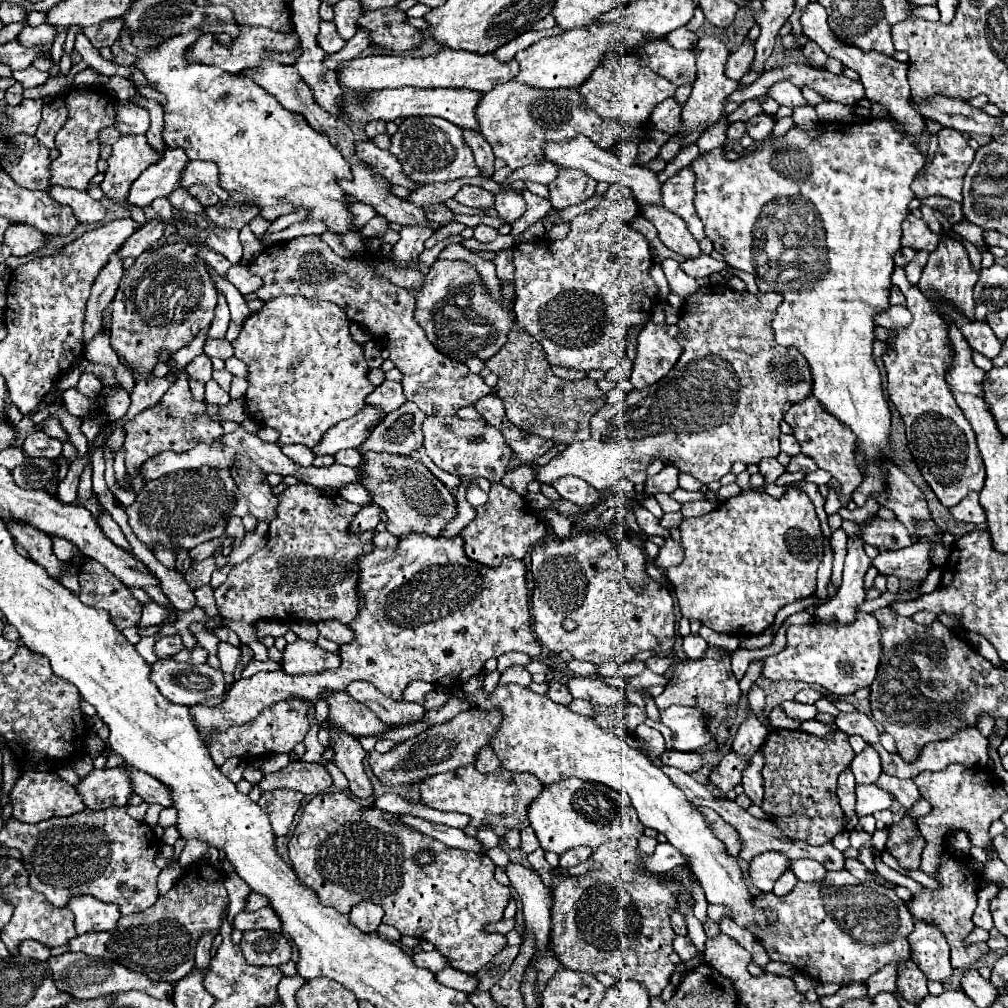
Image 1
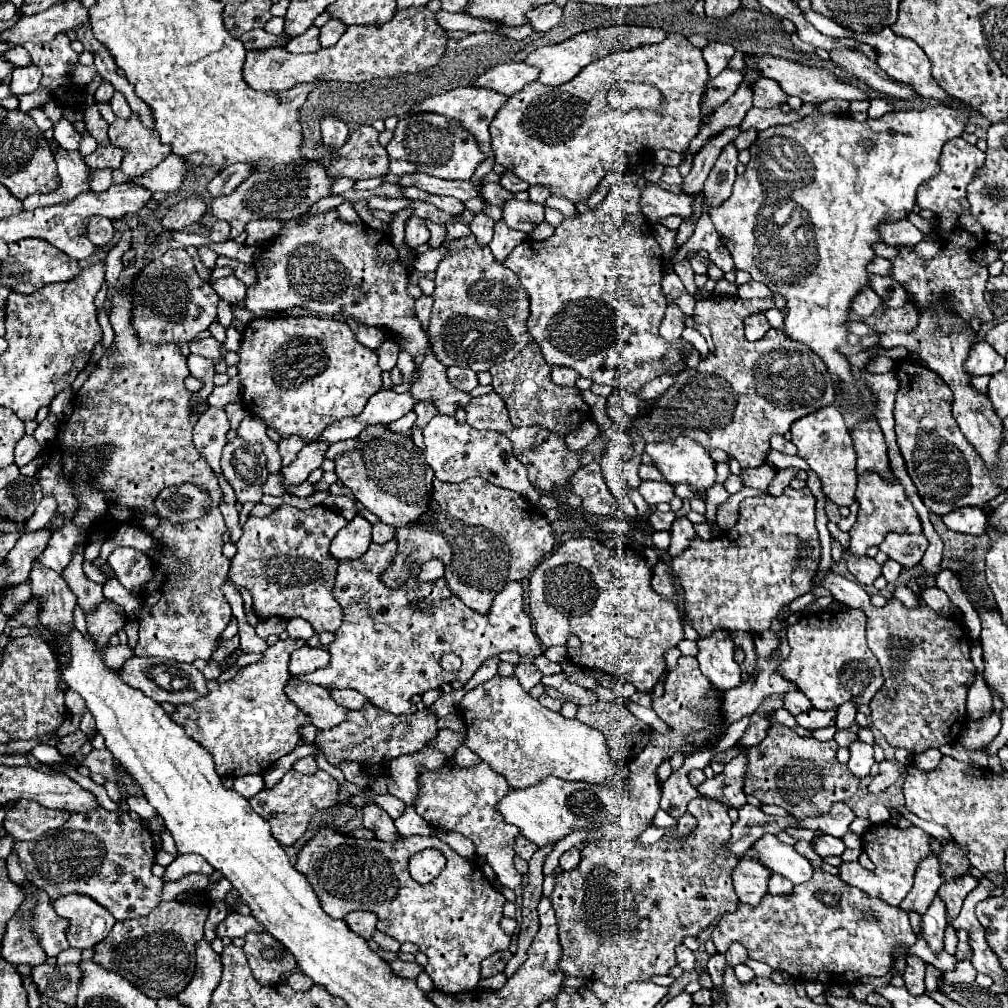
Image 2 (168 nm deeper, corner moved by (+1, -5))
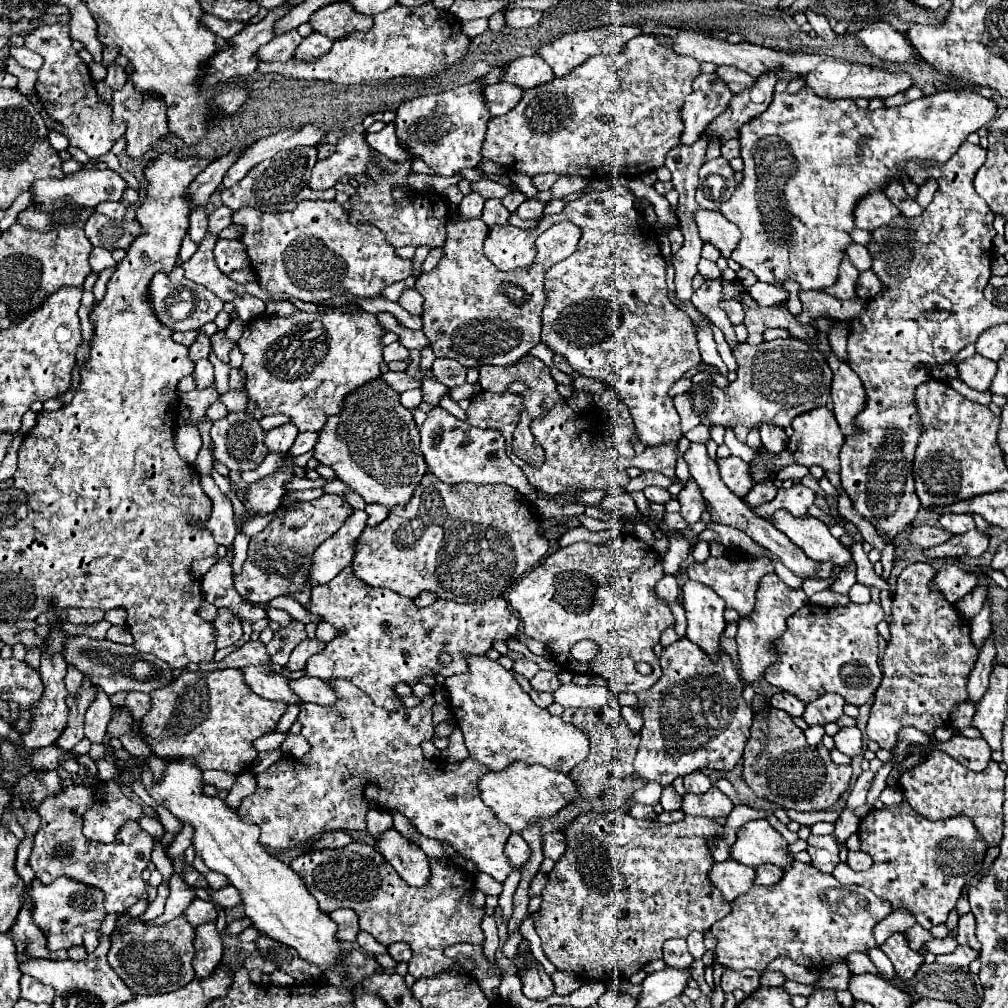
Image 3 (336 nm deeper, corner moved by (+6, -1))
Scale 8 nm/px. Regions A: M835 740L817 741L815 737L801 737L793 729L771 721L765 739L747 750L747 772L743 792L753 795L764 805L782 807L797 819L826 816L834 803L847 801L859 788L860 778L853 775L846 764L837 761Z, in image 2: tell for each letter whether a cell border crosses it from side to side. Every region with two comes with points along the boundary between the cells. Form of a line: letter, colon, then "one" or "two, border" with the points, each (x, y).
A: one

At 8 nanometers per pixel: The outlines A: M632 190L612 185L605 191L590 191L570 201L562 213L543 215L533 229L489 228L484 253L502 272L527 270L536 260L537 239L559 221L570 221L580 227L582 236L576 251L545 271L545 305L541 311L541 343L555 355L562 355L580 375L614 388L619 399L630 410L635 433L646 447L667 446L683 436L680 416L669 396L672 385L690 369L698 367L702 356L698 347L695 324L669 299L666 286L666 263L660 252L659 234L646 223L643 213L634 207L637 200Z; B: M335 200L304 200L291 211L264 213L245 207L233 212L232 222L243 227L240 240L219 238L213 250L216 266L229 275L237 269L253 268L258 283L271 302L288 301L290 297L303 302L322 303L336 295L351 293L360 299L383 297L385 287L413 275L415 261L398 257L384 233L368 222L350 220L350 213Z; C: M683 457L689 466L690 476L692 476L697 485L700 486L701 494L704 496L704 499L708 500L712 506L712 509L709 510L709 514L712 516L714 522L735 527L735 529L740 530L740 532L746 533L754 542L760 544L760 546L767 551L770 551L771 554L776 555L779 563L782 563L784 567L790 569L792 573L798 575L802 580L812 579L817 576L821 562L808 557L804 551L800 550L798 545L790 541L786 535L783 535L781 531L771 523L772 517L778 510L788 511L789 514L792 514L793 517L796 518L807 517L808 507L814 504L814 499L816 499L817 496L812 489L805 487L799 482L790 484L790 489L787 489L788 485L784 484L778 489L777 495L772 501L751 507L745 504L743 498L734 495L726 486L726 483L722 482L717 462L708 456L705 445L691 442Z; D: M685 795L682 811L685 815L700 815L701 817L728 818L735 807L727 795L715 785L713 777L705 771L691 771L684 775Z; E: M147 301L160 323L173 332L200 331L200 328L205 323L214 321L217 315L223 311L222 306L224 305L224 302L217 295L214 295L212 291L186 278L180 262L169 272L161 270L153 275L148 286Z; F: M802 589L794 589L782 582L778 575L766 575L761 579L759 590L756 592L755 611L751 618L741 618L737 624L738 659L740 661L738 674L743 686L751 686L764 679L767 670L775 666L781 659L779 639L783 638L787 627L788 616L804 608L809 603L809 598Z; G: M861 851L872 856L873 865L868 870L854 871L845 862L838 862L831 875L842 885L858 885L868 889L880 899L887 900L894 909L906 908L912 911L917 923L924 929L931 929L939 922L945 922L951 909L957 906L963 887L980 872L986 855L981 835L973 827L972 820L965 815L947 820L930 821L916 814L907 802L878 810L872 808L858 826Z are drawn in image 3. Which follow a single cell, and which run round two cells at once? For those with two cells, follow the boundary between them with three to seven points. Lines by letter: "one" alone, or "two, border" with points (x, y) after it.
A: one
B: two, border (241, 239), (247, 253), (251, 266)
C: two, border (749, 506), (748, 509), (753, 514), (770, 522)
D: two, border (714, 785), (701, 793), (686, 792)
E: one
F: one
G: one

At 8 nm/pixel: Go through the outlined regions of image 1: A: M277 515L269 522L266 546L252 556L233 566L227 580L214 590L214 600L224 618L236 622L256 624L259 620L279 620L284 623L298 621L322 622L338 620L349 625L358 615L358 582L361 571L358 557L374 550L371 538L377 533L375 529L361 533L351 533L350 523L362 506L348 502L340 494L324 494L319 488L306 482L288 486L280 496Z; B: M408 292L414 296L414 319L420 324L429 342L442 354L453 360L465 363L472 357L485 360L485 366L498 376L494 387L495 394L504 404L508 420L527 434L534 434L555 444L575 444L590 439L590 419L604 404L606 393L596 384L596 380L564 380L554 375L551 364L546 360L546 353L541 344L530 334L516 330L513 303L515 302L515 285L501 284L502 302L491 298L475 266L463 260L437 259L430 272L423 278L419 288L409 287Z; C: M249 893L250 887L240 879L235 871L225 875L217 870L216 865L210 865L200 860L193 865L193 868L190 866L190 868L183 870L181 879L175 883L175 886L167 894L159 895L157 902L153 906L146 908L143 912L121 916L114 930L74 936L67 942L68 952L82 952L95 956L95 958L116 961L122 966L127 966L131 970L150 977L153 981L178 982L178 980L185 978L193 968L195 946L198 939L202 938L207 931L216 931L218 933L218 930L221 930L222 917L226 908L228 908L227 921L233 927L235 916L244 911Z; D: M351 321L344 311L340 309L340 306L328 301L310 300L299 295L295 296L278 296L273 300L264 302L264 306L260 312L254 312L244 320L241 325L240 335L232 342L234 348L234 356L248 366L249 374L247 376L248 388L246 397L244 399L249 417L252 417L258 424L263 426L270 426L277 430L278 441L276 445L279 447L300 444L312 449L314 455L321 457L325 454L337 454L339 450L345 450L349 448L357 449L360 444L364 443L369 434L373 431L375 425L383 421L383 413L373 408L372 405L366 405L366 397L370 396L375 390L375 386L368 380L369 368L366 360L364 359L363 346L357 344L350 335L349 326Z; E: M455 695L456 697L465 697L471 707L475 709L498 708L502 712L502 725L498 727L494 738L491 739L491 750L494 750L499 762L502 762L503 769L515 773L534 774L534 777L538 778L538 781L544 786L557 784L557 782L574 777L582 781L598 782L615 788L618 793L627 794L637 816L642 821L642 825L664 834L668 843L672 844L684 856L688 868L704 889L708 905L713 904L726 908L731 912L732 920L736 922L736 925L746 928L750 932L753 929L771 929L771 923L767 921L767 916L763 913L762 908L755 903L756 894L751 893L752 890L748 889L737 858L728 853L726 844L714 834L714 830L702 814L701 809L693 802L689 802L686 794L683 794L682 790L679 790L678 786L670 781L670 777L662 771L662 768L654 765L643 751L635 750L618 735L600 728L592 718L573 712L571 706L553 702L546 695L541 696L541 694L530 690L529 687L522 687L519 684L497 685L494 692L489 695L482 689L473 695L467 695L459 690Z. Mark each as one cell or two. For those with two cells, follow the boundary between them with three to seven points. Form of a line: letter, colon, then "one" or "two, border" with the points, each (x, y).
A: one
B: two, border (515, 329), (506, 336), (505, 342), (501, 347), (485, 360)
C: two, border (226, 875), (224, 877), (224, 885), (228, 898), (228, 907)
D: two, border (365, 405), (351, 416), (341, 419), (330, 427), (313, 449)
E: one

